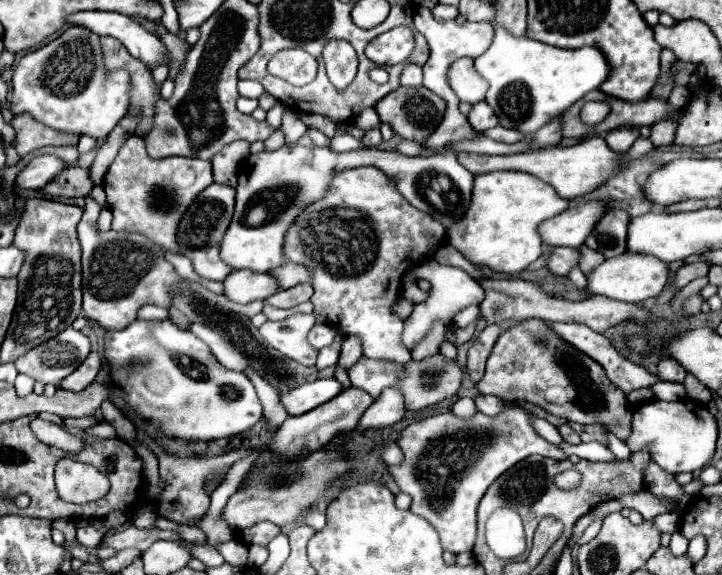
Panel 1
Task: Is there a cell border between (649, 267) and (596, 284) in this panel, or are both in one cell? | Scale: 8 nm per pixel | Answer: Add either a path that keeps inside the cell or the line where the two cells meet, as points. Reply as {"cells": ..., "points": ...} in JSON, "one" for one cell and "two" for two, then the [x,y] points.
{"cells":"one","points":[[645,279]]}

